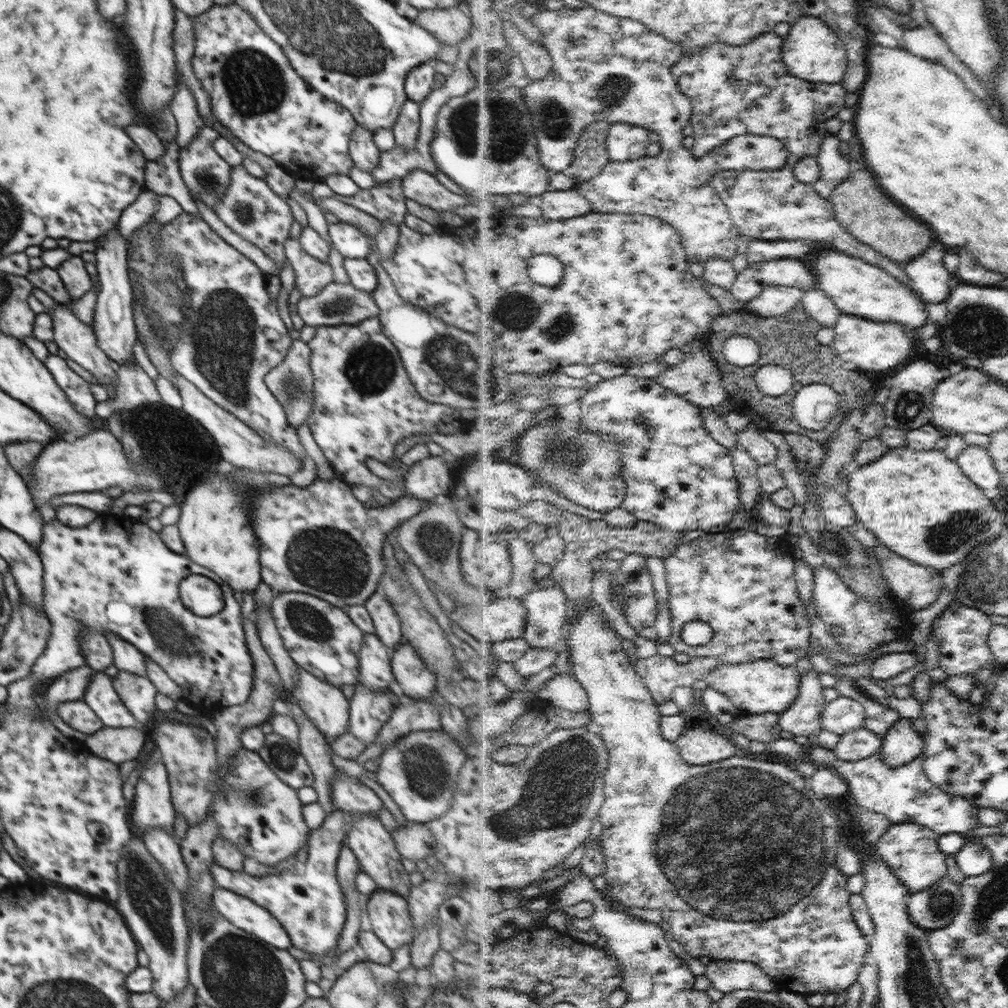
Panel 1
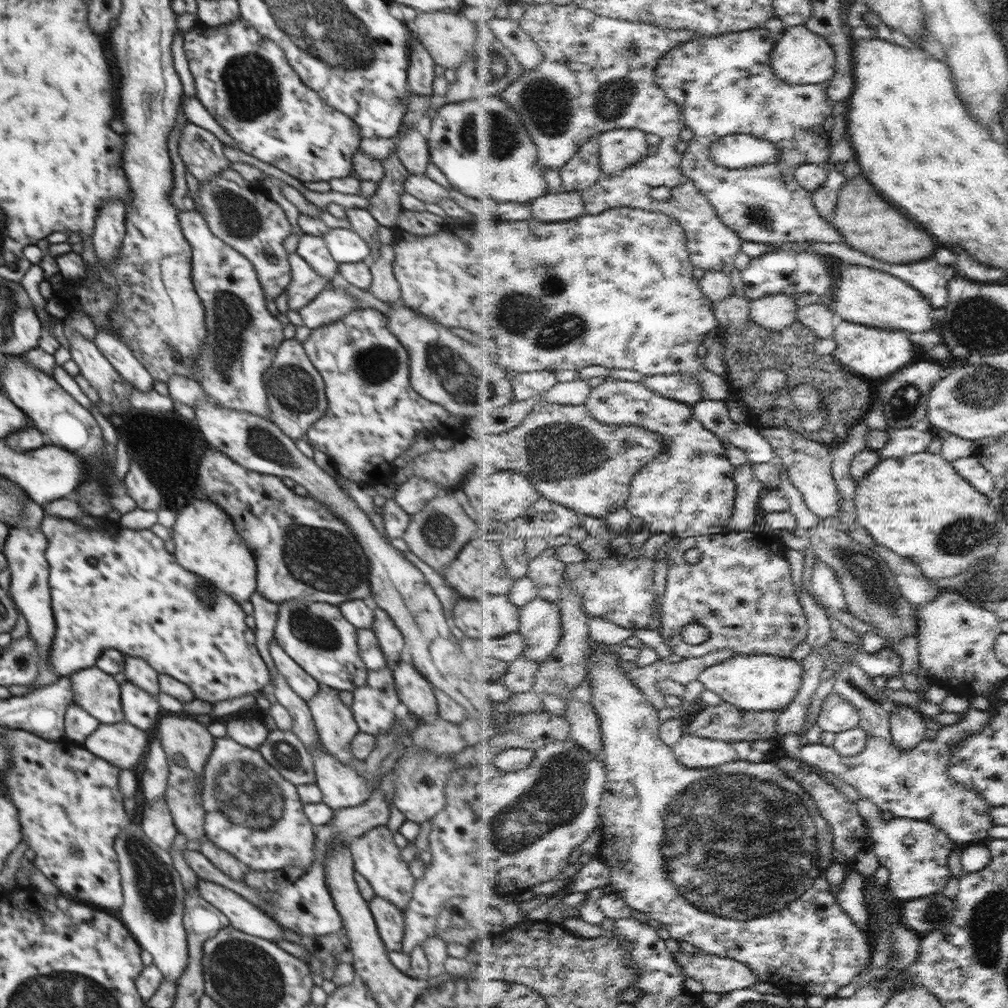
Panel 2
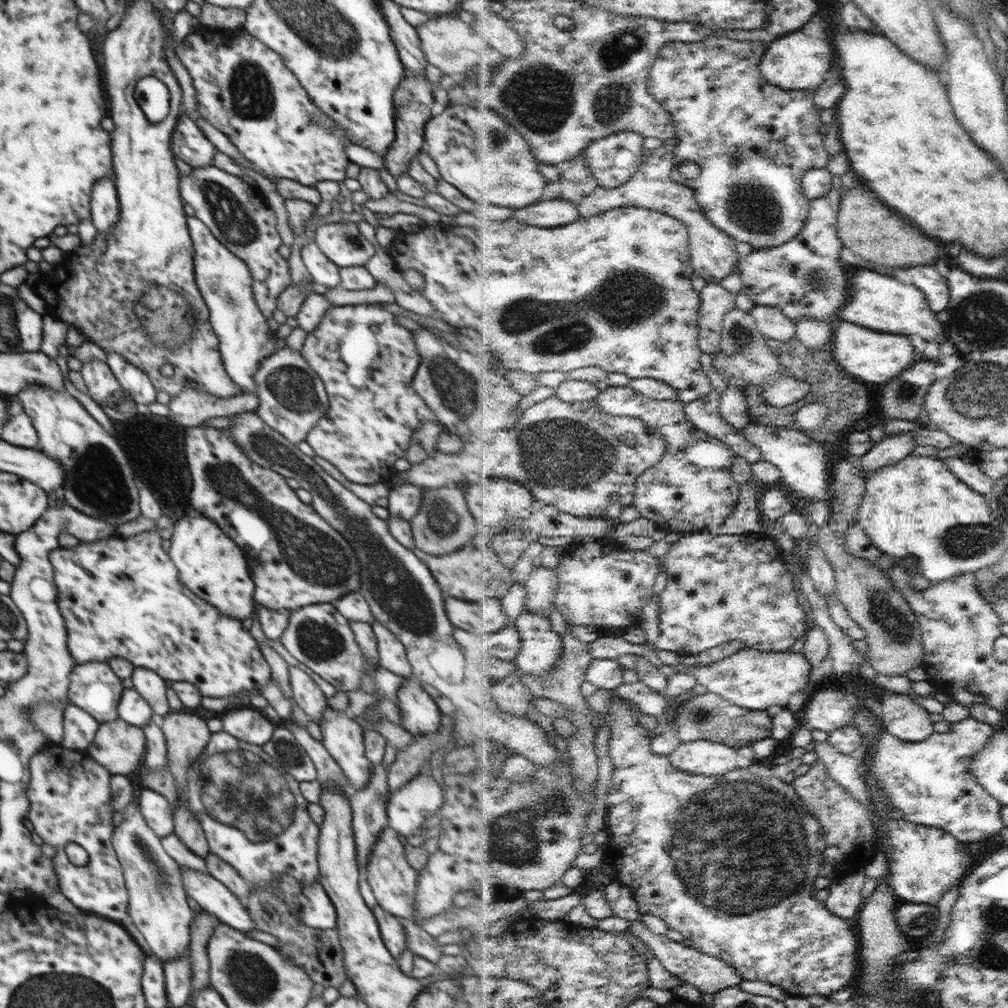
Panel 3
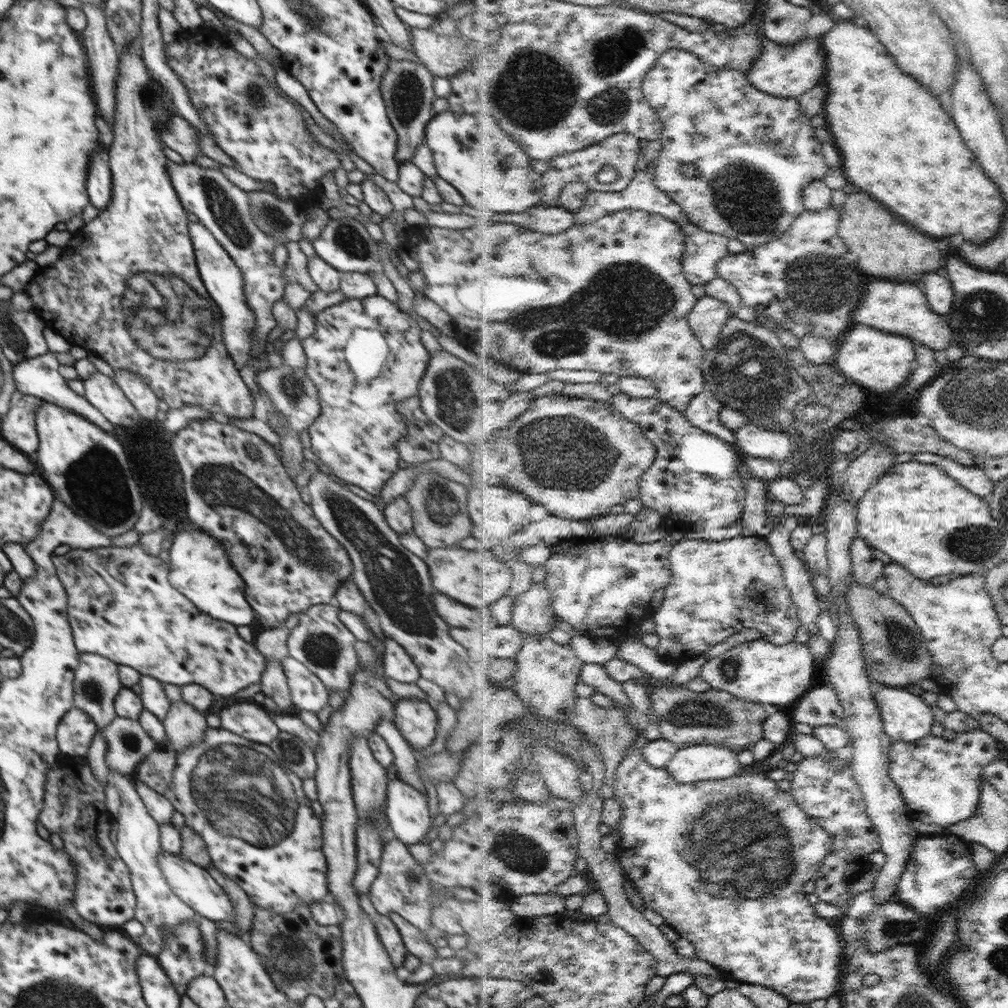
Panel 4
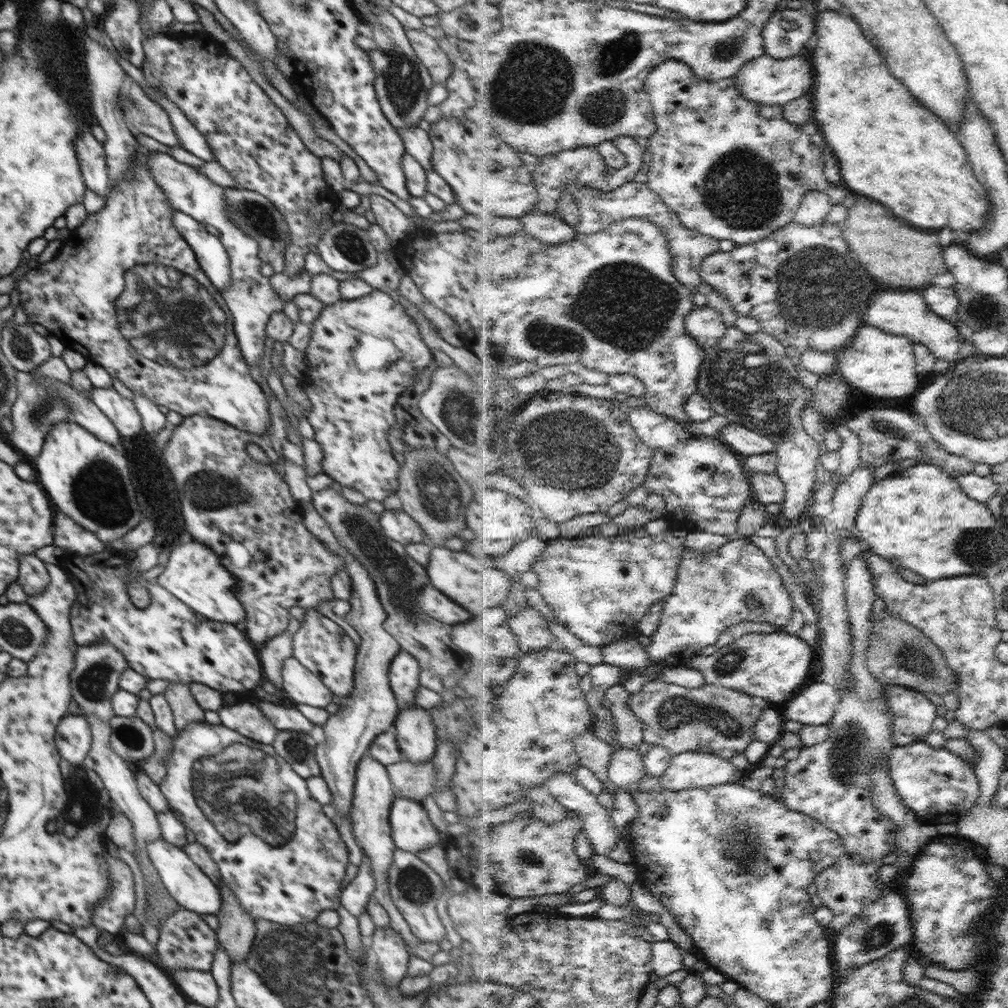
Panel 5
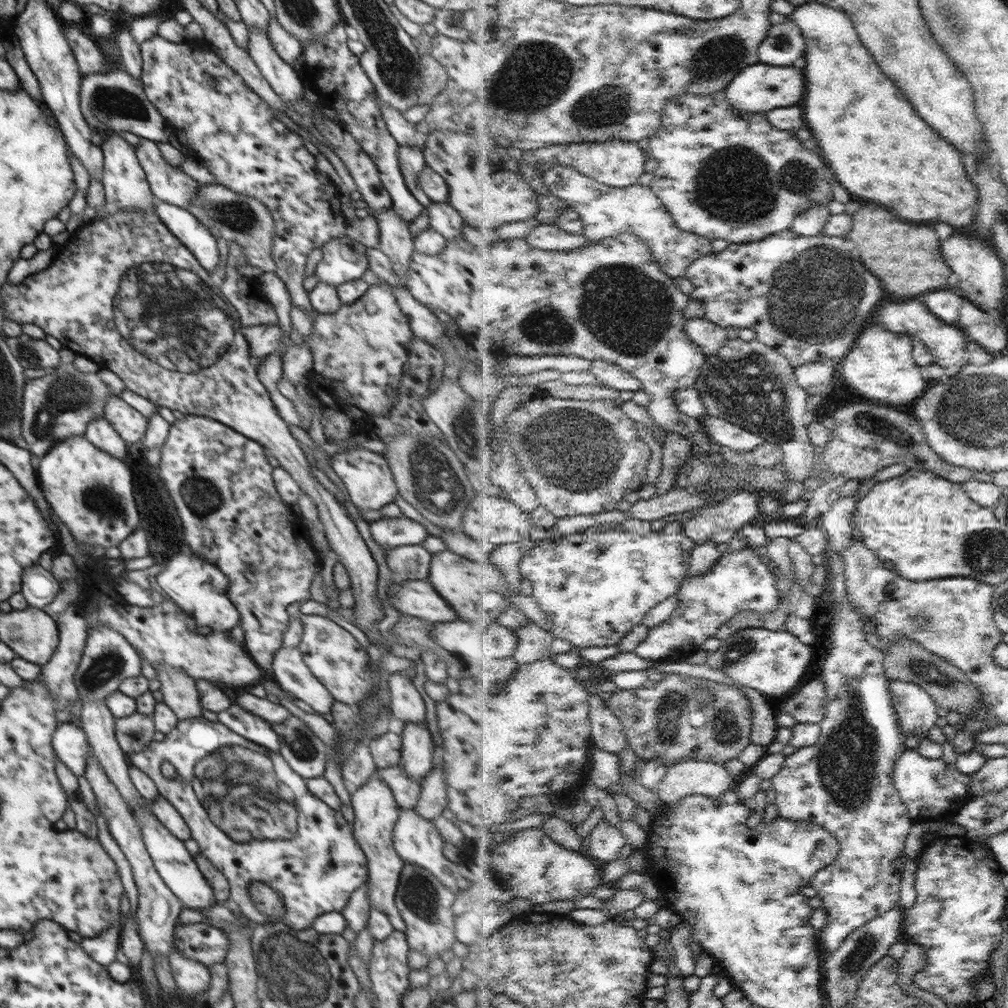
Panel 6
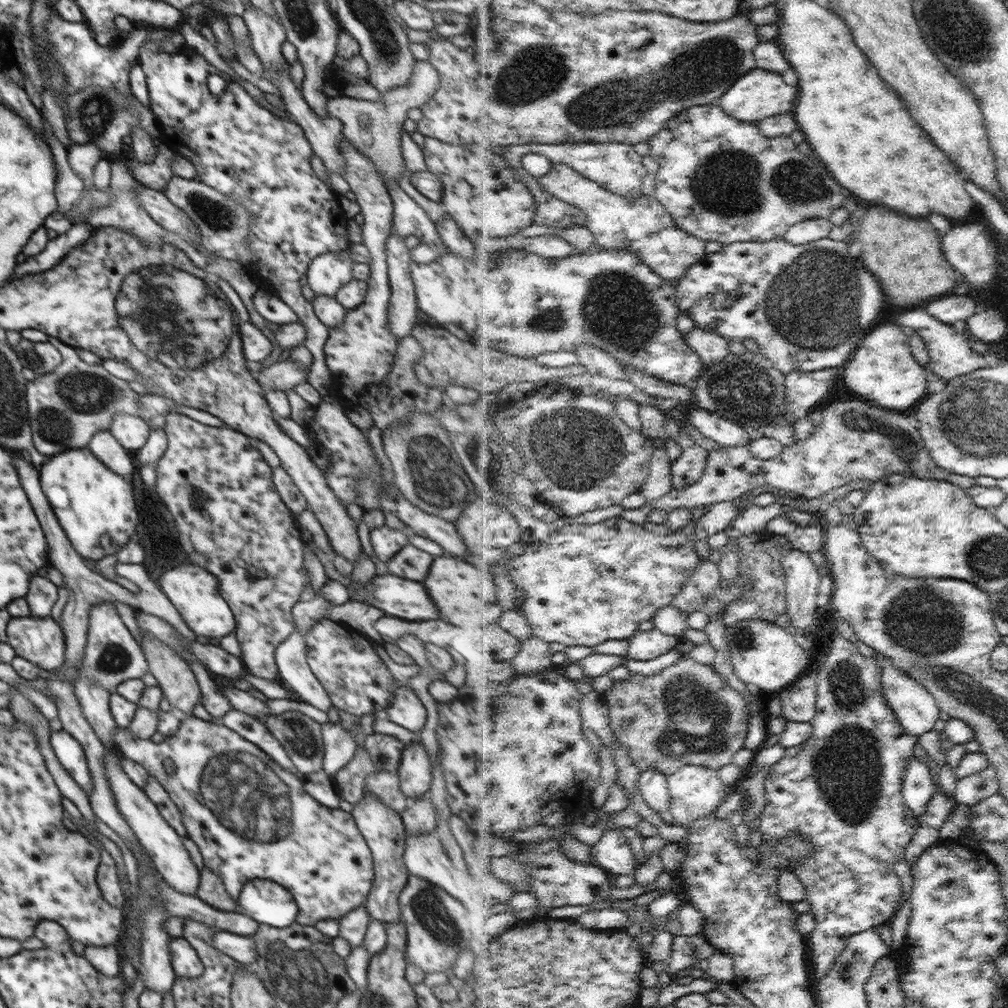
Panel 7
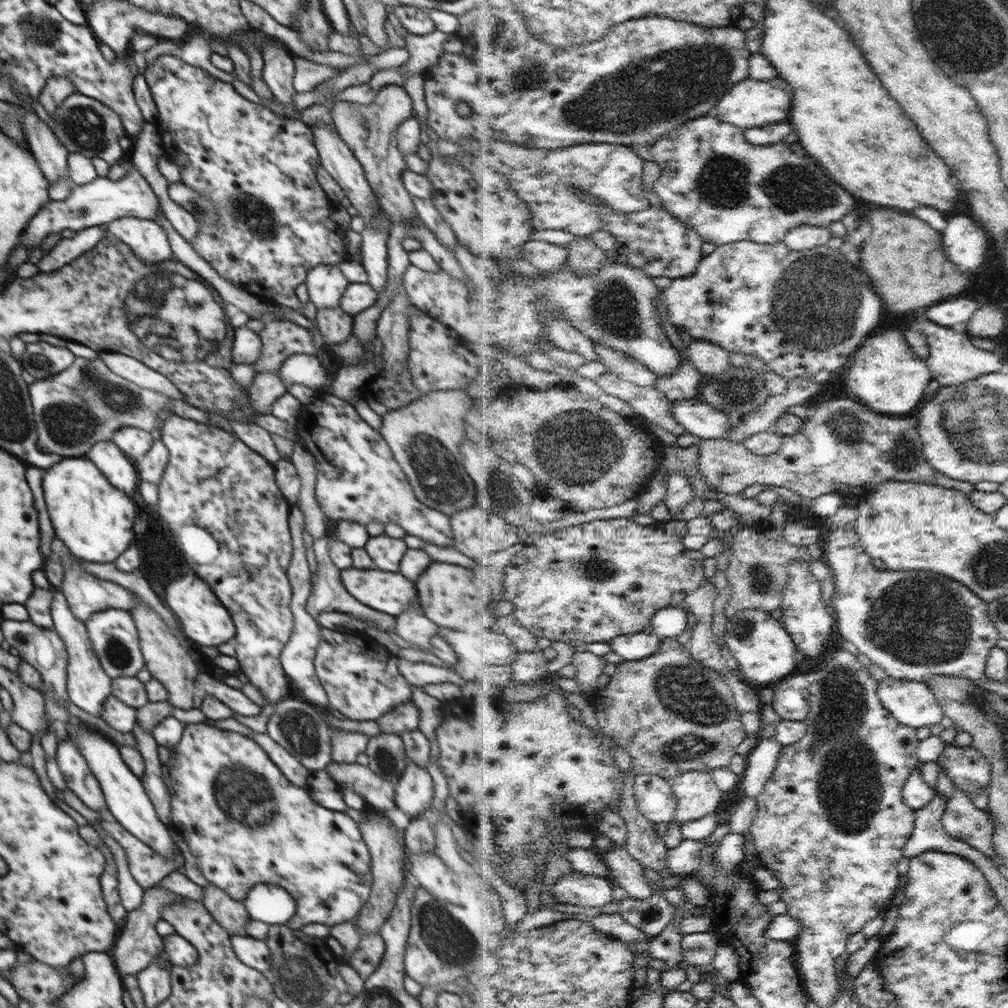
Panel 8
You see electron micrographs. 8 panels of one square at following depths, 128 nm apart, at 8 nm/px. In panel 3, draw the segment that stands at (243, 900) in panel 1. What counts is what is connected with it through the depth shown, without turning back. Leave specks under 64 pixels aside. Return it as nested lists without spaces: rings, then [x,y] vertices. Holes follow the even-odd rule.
[[[182,866],[180,873],[186,896],[193,898],[203,910],[214,914],[220,922],[240,932],[256,930],[256,923],[244,901],[230,892],[219,880],[209,874]]]

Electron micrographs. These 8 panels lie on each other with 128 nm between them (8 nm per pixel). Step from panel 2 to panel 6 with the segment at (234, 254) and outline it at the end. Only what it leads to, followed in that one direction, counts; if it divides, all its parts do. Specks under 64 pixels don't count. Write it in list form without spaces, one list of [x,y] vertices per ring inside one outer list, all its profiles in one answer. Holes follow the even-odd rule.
[[[155,200],[154,205],[154,210],[163,220],[162,223],[168,227],[168,230],[170,230],[178,240],[182,241],[184,246],[188,247],[188,250],[192,252],[203,268],[212,274],[212,272],[218,268],[218,264],[220,264],[220,250],[218,249],[216,237],[212,235],[208,227],[204,226],[204,223],[198,221],[198,219],[186,209],[161,202],[160,200]]]

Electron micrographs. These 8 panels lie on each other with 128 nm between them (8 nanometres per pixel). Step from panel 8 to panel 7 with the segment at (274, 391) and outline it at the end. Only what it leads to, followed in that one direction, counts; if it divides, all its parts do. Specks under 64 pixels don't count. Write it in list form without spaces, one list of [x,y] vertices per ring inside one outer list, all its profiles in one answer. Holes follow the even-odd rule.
[[[287,359],[269,366],[268,370],[260,371],[256,381],[260,383],[261,388],[280,389],[284,392],[292,389],[298,384],[307,382],[309,369],[300,367],[296,361]]]

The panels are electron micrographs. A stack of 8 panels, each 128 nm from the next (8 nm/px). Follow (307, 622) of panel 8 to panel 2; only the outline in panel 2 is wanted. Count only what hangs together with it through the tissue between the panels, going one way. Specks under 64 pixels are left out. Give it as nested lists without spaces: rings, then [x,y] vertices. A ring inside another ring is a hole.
[[[271,643],[269,652],[274,660],[278,672],[284,676],[284,680],[293,692],[296,692],[304,701],[313,698],[320,686],[291,656],[288,656],[278,643]]]

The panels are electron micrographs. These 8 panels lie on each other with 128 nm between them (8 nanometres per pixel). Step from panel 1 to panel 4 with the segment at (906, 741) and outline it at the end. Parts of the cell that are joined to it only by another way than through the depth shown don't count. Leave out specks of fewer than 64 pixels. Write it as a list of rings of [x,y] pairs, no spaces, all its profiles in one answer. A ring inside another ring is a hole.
[[[886,686],[877,693],[886,731],[894,741],[920,742],[932,728],[932,708],[904,687]]]

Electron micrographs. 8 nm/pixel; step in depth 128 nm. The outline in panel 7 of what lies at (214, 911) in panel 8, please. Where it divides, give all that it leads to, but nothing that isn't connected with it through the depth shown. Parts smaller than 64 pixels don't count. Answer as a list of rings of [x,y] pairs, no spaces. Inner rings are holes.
[[[205,866],[199,877],[200,884],[196,892],[198,898],[222,911],[236,911],[237,901],[228,894],[222,879],[212,869]]]

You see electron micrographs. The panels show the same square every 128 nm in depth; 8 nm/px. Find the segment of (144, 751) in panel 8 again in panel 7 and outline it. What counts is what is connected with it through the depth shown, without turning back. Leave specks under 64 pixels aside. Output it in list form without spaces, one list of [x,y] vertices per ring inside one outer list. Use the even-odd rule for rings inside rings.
[[[150,774],[148,782],[144,786],[144,792],[156,807],[162,818],[169,824],[169,826],[182,838],[188,837],[188,832],[182,823],[182,817],[178,807],[170,798],[163,785]]]

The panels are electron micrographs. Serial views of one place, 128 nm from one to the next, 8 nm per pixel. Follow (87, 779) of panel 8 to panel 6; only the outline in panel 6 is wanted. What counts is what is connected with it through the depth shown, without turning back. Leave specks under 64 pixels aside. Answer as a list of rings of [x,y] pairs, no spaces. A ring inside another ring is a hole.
[[[59,723],[52,734],[52,747],[60,759],[77,777],[85,773],[89,740],[82,727],[74,723]]]

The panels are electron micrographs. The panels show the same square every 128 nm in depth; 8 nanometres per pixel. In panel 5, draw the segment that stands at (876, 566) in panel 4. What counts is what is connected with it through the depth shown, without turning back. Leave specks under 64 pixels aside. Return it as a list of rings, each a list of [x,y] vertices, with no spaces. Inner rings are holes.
[[[860,554],[855,557],[849,566],[849,580],[847,584],[846,597],[848,597],[848,605],[850,612],[850,621],[853,623],[854,633],[854,660],[852,660],[852,673],[854,673],[855,686],[852,689],[841,691],[843,694],[842,703],[836,710],[836,716],[832,720],[832,736],[820,744],[806,747],[801,750],[800,756],[789,762],[785,770],[784,792],[782,798],[794,810],[802,811],[820,822],[827,824],[840,834],[841,838],[846,843],[846,854],[836,865],[826,869],[817,878],[818,895],[822,898],[823,904],[834,910],[834,922],[830,928],[836,935],[840,931],[848,928],[856,921],[858,915],[862,915],[862,911],[872,905],[874,901],[880,899],[884,893],[895,890],[894,882],[891,884],[878,884],[878,872],[882,868],[884,856],[896,852],[897,829],[895,822],[885,817],[885,813],[874,804],[872,798],[872,785],[874,785],[874,771],[878,767],[878,763],[882,759],[888,759],[888,763],[892,762],[892,751],[898,745],[894,742],[894,716],[892,716],[892,708],[887,703],[887,688],[881,681],[878,680],[876,674],[872,674],[870,664],[868,662],[868,649],[874,637],[874,602],[876,602],[877,583],[873,570],[869,561]]]

